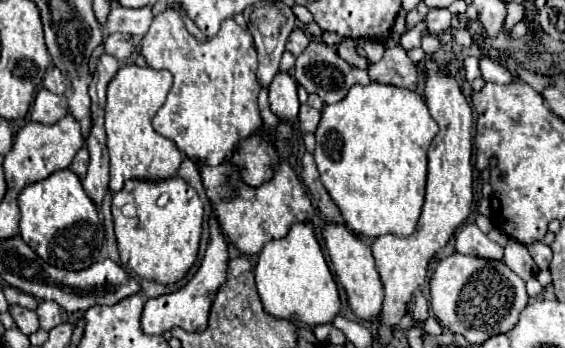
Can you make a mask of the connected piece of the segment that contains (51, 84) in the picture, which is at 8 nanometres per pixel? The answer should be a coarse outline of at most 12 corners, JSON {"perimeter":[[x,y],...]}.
{"perimeter":[[52,68],[44,76],[44,88],[62,94],[64,76],[58,68]]}

